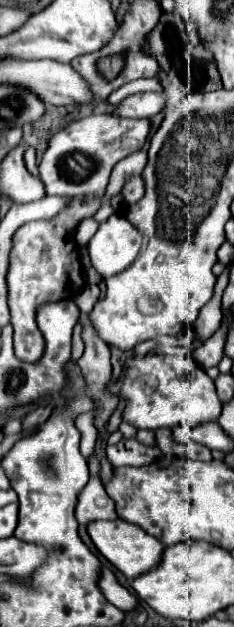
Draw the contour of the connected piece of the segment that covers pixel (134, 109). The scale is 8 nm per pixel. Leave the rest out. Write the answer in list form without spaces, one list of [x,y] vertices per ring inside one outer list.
[[[158,91],[136,93],[136,95],[126,97],[126,99],[118,105],[116,115],[142,119],[142,117],[152,117],[152,115],[156,115],[162,107],[164,107],[164,95],[162,95],[162,93],[158,93]]]

